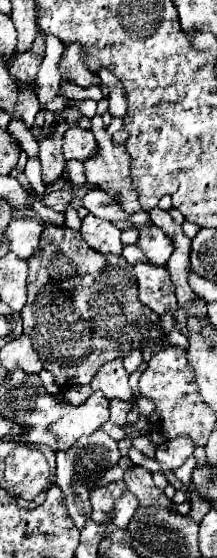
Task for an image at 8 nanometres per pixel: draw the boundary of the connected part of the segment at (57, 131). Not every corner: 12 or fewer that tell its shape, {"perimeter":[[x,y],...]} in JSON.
{"perimeter":[[74,107],[56,113],[48,135],[34,125],[40,145],[44,183],[52,185],[64,171],[62,135],[76,123]]}

